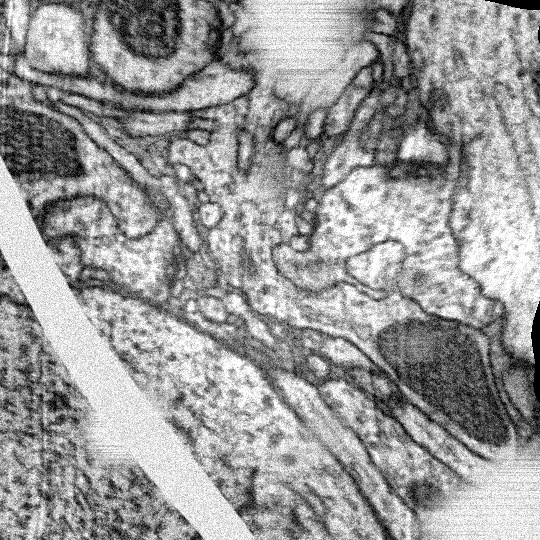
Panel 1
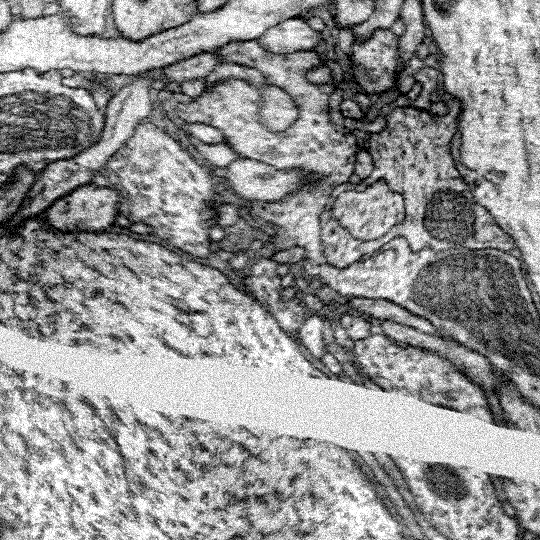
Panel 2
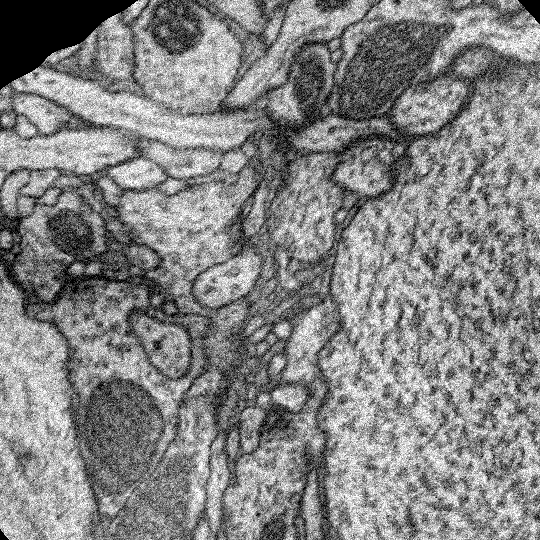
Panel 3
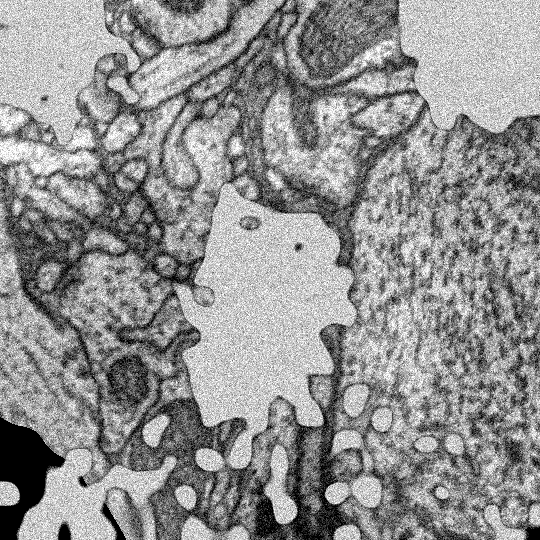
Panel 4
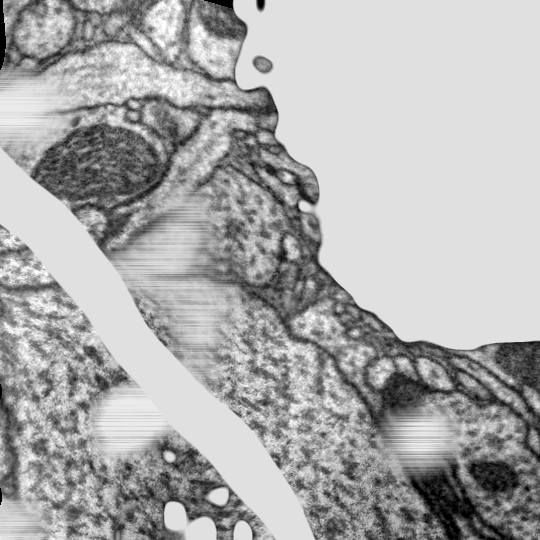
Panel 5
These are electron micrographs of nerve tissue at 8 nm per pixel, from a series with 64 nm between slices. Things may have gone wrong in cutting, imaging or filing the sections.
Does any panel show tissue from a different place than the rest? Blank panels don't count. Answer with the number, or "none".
none

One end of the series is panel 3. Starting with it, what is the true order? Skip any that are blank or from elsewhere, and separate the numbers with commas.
3, 5, 2, 4, 1

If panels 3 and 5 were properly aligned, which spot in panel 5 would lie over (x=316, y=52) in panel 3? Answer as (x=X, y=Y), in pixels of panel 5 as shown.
(x=142, y=99)

